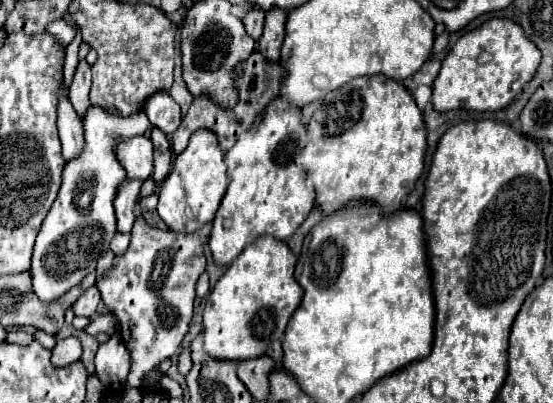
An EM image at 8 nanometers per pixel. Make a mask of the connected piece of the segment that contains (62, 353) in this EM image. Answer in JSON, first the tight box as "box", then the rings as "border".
{"box":[53,337,81,365],"border":[[[67,337],[57,341],[55,349],[53,349],[53,365],[71,365],[73,361],[77,361],[81,357],[81,343],[77,337]]]}

